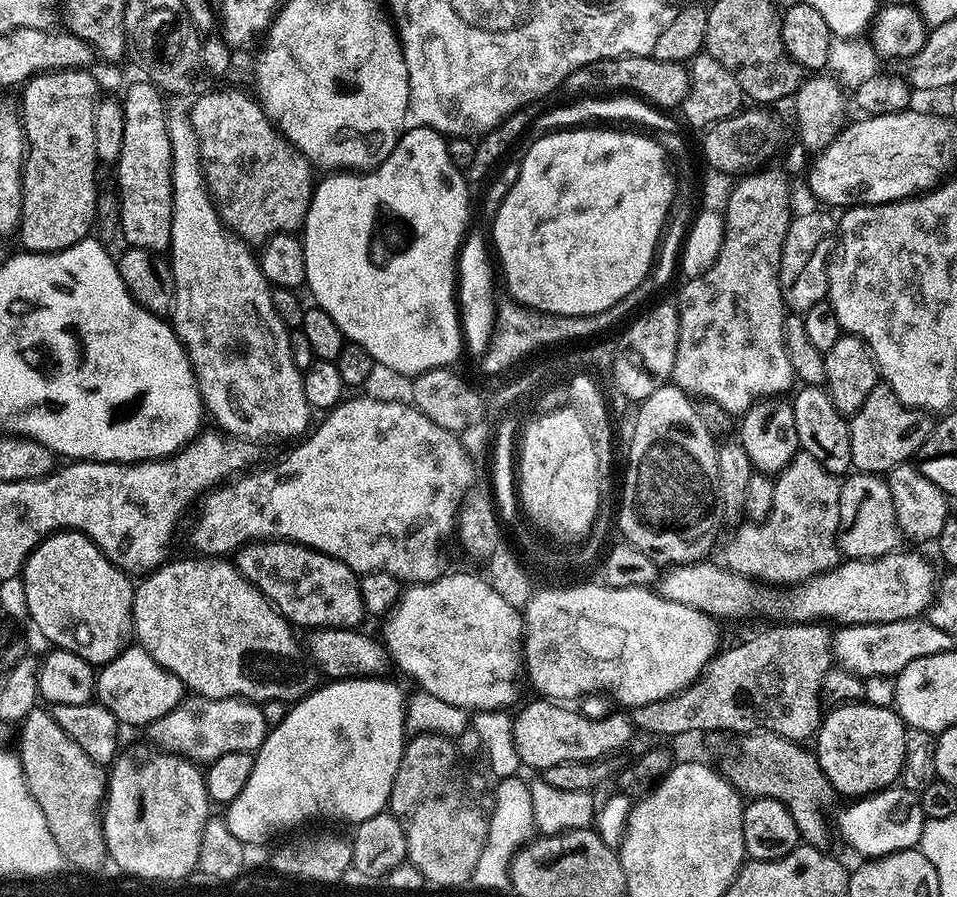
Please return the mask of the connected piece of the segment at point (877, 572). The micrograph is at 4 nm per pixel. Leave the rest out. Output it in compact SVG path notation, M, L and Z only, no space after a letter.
M897 550L886 554L885 556L879 556L873 560L849 560L845 559L843 562L831 568L829 572L822 572L818 576L812 576L806 581L791 586L765 586L763 583L749 580L747 576L733 572L731 568L727 566L721 566L719 568L716 564L708 564L709 562L701 562L698 564L678 564L667 569L668 572L659 577L658 580L658 591L661 596L665 596L670 602L682 602L686 606L694 606L694 610L702 610L707 616L713 618L719 618L721 621L724 620L740 620L747 612L752 612L757 608L760 612L765 612L768 616L780 616L776 618L783 618L785 621L794 624L810 624L813 622L829 622L828 620L837 620L835 623L840 626L847 626L850 624L885 624L886 622L894 622L895 620L915 620L923 617L928 611L928 607L932 605L932 601L936 594L938 587L938 575L932 569L932 564L924 556L919 556L916 552L904 552L905 550Z

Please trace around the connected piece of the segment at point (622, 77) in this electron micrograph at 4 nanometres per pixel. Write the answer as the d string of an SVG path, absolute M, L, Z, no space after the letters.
M619 56L618 58L602 58L598 62L590 62L566 81L566 88L574 94L631 94L641 100L648 101L663 110L679 109L688 96L690 72L684 64L662 62L655 56Z

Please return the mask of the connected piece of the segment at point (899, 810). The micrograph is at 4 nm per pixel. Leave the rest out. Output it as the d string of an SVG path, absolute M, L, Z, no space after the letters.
M893 786L884 789L883 792L873 792L872 795L857 799L849 804L852 805L840 816L840 832L848 839L848 844L854 851L861 852L861 857L888 856L891 852L901 852L919 845L926 817L917 793L906 790L902 786Z

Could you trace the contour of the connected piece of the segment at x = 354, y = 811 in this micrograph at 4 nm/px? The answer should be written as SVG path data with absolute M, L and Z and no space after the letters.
M361 678L358 680L332 680L328 685L317 687L315 692L302 700L295 701L289 707L288 713L281 724L271 729L264 737L262 746L256 753L254 770L250 770L250 778L246 782L242 794L234 798L228 805L222 818L230 826L230 834L238 838L246 846L252 844L264 844L271 836L276 836L279 832L284 832L287 828L296 828L303 820L316 820L321 816L324 820L349 820L352 826L361 824L366 818L374 818L379 812L388 808L390 790L394 786L394 774L398 774L398 762L404 753L406 743L406 729L404 726L404 709L406 707L405 693L400 693L400 688L396 684L391 684L388 678Z

